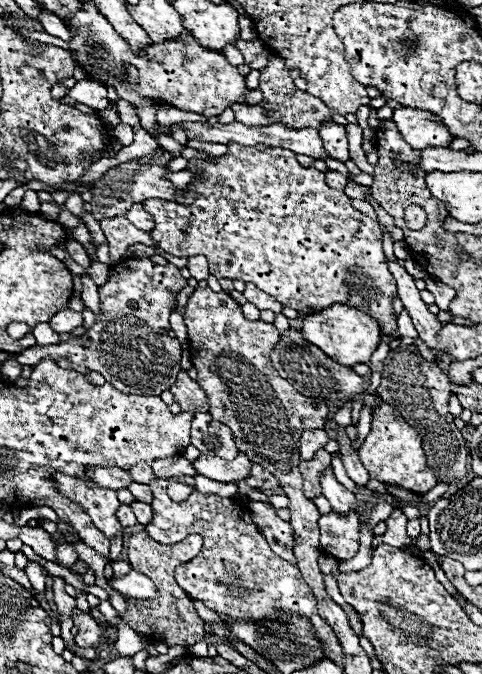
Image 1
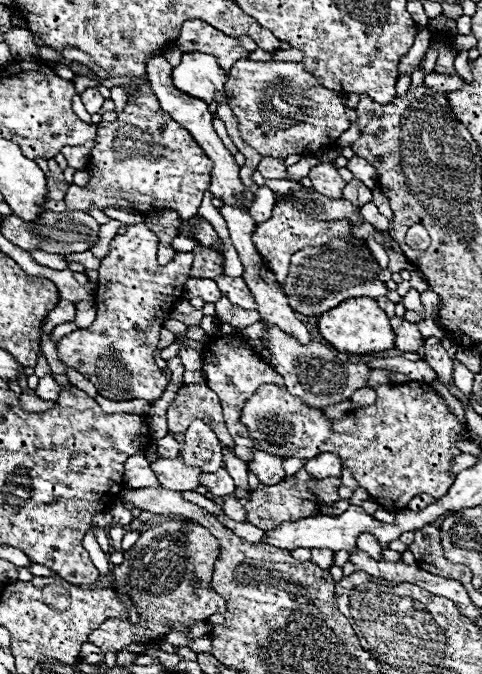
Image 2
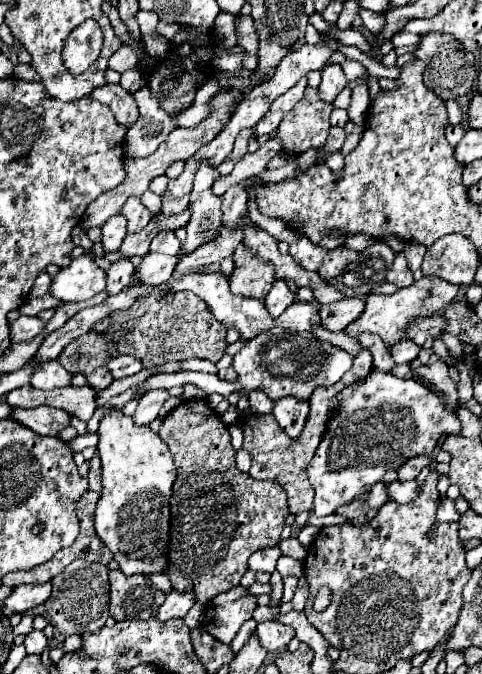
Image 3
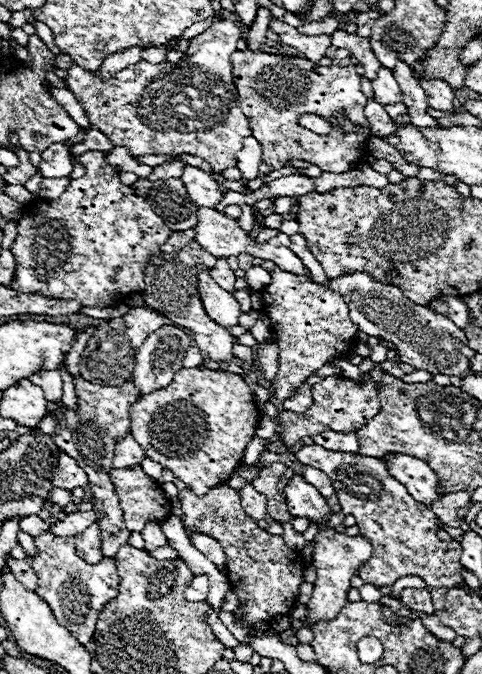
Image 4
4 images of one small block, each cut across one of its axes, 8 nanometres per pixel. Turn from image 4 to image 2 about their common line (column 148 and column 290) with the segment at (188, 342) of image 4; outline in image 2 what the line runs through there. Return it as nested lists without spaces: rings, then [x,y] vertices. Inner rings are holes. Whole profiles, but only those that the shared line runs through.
[[[262,320],[244,328],[240,332],[246,340],[266,340],[266,348],[270,350],[270,364],[276,368],[276,372],[284,378],[286,388],[292,396],[298,396],[312,408],[324,410],[326,406],[332,406],[336,402],[348,400],[356,390],[368,386],[368,376],[370,370],[366,364],[352,364],[352,362],[342,362],[336,356],[336,350],[320,344],[320,342],[308,342],[300,344],[300,340],[288,336],[276,326],[266,326]]]

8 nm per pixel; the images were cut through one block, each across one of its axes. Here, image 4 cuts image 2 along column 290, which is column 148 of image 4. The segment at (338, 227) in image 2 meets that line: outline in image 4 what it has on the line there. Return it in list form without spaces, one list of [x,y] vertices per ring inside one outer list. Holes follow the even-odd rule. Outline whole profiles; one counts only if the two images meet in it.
[[[86,152],[82,154],[80,158],[74,158],[76,162],[80,162],[84,168],[86,168],[86,174],[82,178],[74,178],[70,180],[66,192],[56,198],[56,200],[40,200],[38,204],[28,204],[28,208],[24,210],[22,218],[18,220],[18,236],[14,240],[14,244],[10,246],[14,258],[16,258],[16,276],[12,280],[12,288],[18,290],[18,292],[30,292],[30,294],[44,294],[46,298],[54,298],[54,300],[78,300],[82,306],[92,306],[92,308],[106,308],[106,306],[112,306],[114,302],[118,302],[118,298],[124,298],[132,292],[142,292],[144,290],[144,282],[142,282],[142,266],[146,262],[148,256],[156,256],[160,254],[160,246],[166,244],[166,240],[170,238],[170,228],[162,222],[160,216],[154,214],[154,210],[150,208],[150,204],[146,202],[146,198],[138,196],[130,186],[124,186],[118,178],[118,172],[106,164],[104,160],[104,152]]]

